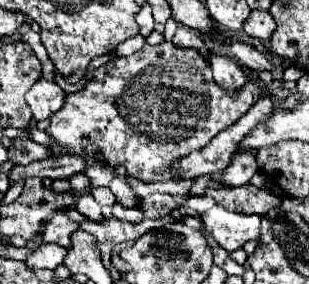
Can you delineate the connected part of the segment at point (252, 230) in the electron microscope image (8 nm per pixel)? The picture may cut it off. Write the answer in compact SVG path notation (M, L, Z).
M216 204L204 212L204 228L228 252L234 252L234 250L242 248L248 240L258 238L260 236L260 220L262 218L256 214L228 212L220 204Z

